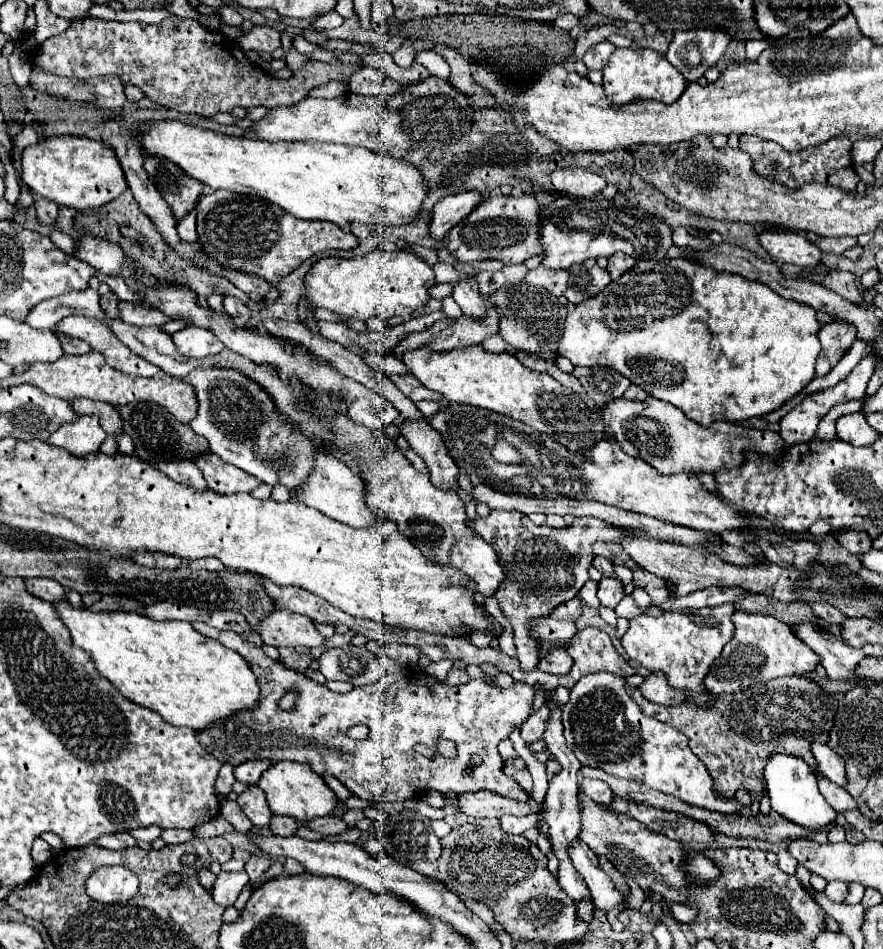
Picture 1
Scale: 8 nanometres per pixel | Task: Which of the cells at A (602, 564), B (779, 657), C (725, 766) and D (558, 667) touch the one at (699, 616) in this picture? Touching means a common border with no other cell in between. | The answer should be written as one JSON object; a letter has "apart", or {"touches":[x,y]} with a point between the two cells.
{"A":"apart","B":{"touches":[720,654]},"C":{"touches":[701,706]},"D":"apart"}

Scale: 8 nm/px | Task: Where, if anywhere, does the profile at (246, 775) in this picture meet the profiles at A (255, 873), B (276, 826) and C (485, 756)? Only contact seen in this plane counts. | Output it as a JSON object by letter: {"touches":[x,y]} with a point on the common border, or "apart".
{"A":"apart","B":"apart","C":{"touches":[252,760]}}

